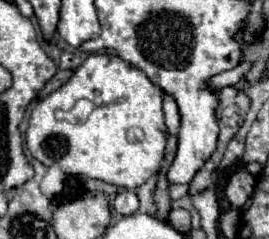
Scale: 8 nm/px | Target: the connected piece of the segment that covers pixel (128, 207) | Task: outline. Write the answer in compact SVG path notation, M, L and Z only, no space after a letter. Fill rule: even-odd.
M125 190L125 192L119 192L115 202L113 202L113 208L123 214L123 216L129 216L129 214L135 214L137 208L139 208L139 198L133 190Z

